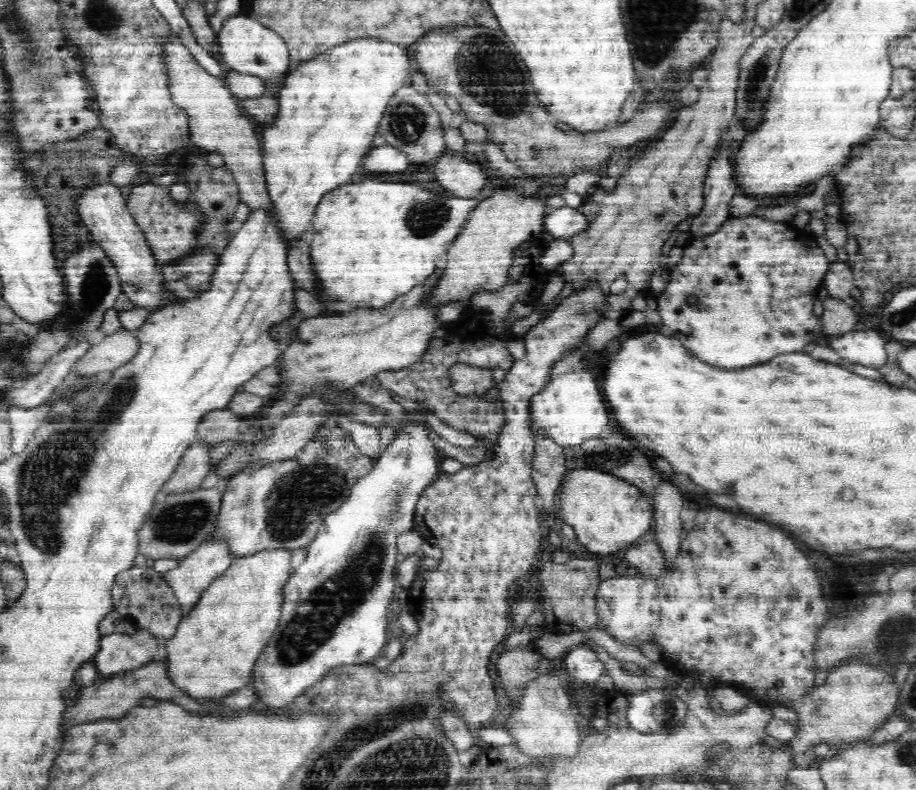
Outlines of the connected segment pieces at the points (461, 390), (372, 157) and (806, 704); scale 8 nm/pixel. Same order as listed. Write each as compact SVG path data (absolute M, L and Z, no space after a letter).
M466 364L452 366L449 379L456 394L465 397L482 397L495 384L492 371L475 370L472 365Z
M384 144L378 148L371 149L364 158L362 166L368 172L400 173L404 172L410 164L409 156L400 152L396 147Z
M848 660L829 671L826 682L815 688L809 697L798 697L794 701L778 701L779 708L793 708L793 714L800 714L796 724L798 736L792 742L784 743L783 749L792 753L804 753L812 744L826 744L833 753L846 745L868 740L886 721L888 714L896 710L900 684L886 669L874 668L866 661Z

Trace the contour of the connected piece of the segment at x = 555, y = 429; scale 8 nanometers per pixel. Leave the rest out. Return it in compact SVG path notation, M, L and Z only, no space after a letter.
M568 372L553 375L550 382L537 395L531 398L530 422L537 442L549 436L560 446L560 449L580 447L584 440L599 438L608 432L608 406L602 392L598 390L598 382L594 372Z

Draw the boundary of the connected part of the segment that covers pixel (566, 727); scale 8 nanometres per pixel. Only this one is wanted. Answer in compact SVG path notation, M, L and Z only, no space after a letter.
M554 664L550 672L531 680L521 690L522 700L516 714L512 714L508 728L510 736L520 750L534 758L574 758L582 741L581 729L572 714L570 693L562 687L560 679L555 675Z

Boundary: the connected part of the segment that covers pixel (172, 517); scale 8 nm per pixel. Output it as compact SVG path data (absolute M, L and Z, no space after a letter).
M216 488L198 489L182 494L160 492L144 527L138 530L138 552L152 560L174 558L180 560L211 536L221 510L222 493Z

